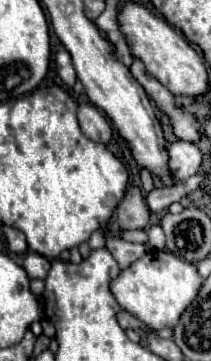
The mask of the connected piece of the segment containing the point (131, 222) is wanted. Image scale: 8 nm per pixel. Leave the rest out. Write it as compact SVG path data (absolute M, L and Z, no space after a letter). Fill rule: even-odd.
M131 186L117 208L117 222L121 230L141 230L149 224L149 208L137 186Z

